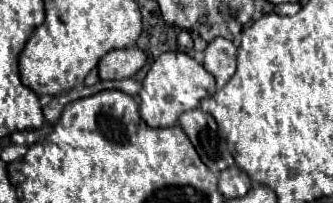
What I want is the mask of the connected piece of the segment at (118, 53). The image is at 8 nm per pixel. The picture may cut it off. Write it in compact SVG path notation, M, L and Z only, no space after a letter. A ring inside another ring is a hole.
M127 47L113 49L99 61L99 77L101 79L127 79L133 77L147 63L147 53L143 49Z

